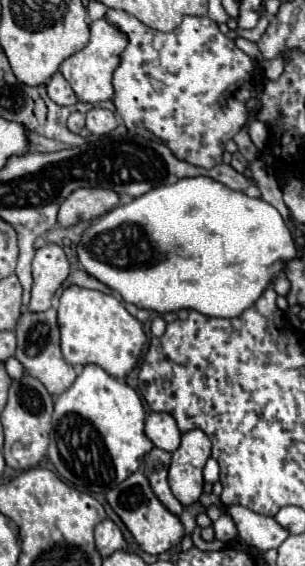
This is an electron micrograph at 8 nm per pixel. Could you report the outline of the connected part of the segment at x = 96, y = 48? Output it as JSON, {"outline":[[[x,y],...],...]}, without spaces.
{"outline":[[[97,19],[91,23],[91,39],[89,39],[87,47],[83,47],[81,51],[77,51],[69,59],[65,59],[59,69],[65,75],[65,79],[69,81],[69,85],[73,87],[79,101],[101,103],[101,101],[113,99],[113,83],[111,83],[113,71],[119,67],[121,53],[125,51],[127,43],[129,43],[127,35],[119,27],[109,23],[107,19]]]}

